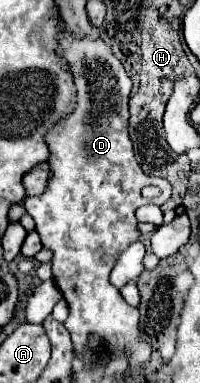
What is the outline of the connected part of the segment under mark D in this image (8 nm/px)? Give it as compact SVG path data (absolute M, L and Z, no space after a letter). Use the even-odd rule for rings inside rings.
M59 19L57 53L69 65L77 101L75 109L45 133L51 177L45 193L29 197L23 201L23 207L35 221L41 245L53 251L53 279L69 305L65 327L71 333L75 355L93 359L93 353L87 351L87 337L91 333L99 335L111 351L117 347L117 337L123 335L131 363L141 367L151 357L151 345L139 339L139 311L119 297L119 289L109 283L109 273L127 245L139 239L135 209L147 203L162 206L171 197L171 185L167 179L145 175L135 161L127 131L131 79L111 47L99 41L99 37L75 37L65 21ZM145 185L161 187L161 195L143 199L141 189Z

